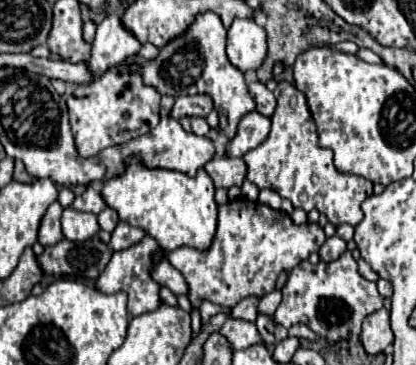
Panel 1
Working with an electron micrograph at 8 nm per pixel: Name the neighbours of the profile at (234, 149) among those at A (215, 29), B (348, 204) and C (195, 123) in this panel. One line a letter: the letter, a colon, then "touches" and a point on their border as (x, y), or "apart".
A: touches (238, 124)
B: touches (262, 141)
C: apart

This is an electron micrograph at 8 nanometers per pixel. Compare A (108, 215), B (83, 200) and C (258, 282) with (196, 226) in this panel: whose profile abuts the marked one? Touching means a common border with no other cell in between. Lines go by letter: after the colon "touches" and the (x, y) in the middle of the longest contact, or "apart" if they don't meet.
A: touches (115, 211)
B: touches (103, 198)
C: touches (197, 248)

